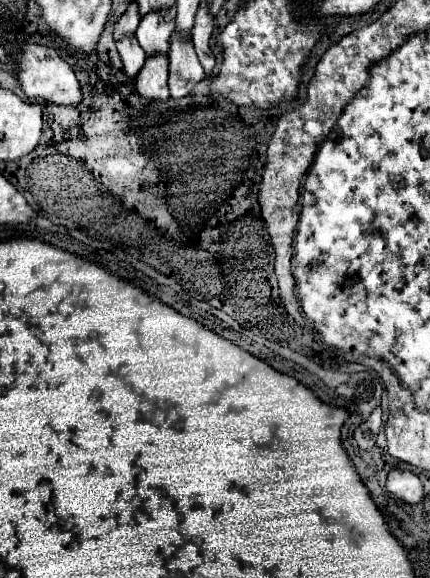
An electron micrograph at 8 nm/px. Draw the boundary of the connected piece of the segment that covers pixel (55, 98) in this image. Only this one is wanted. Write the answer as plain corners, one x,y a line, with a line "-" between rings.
25,43
17,49
17,81
23,89
23,93
29,99
43,97
49,103
55,105
79,105
83,95
79,81
71,69
69,63
65,63
53,47
47,45
35,45
35,43

